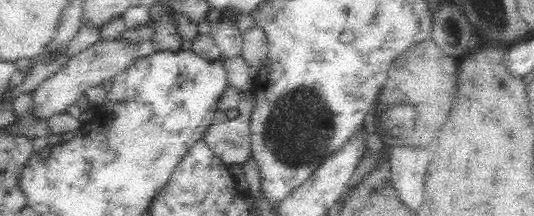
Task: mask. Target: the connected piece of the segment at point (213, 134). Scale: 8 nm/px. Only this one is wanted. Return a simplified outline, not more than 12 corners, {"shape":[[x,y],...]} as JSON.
{"shape":[[253,88],[239,92],[239,116],[203,134],[225,164],[253,159]]}

